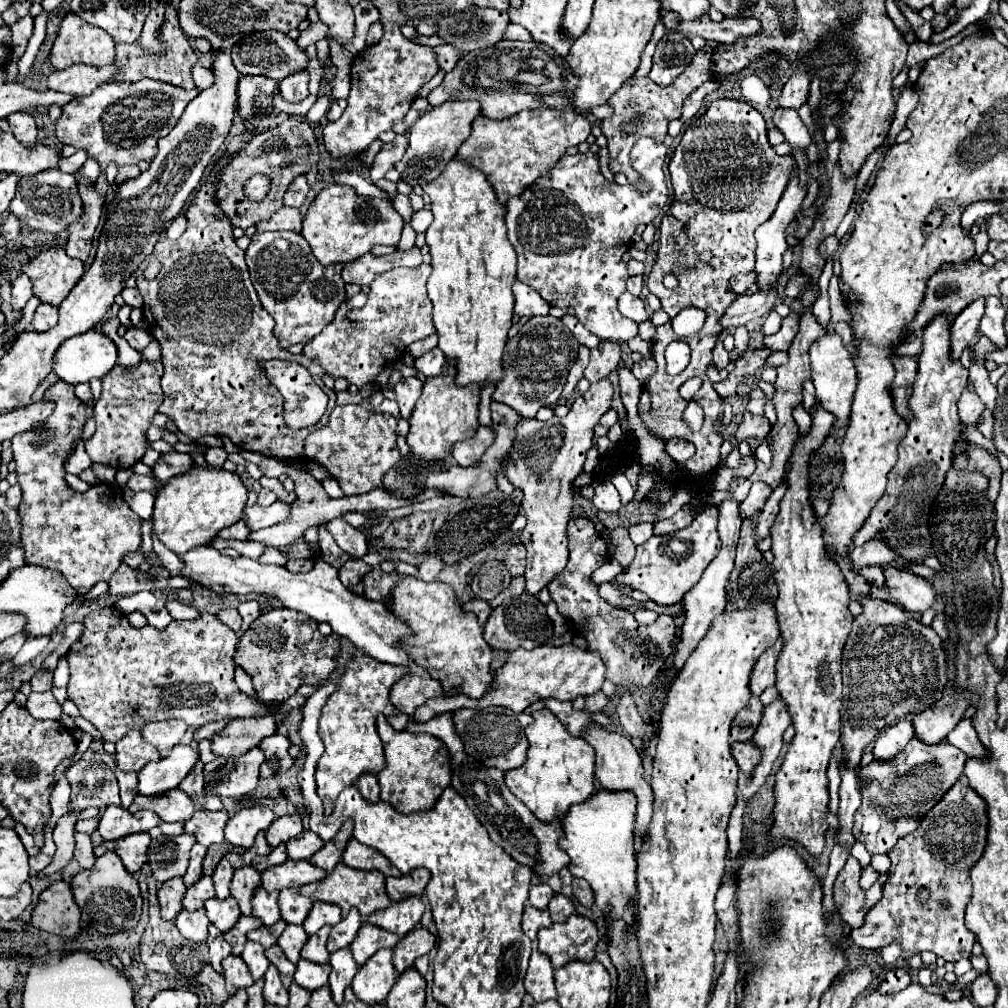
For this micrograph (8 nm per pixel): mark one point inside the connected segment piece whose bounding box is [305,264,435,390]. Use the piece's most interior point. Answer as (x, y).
(357, 345)

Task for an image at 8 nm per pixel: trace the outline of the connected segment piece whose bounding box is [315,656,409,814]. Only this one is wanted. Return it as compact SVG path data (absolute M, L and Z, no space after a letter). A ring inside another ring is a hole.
M363 656L363 666L347 668L345 672L341 672L335 694L327 698L319 718L319 736L325 744L325 752L317 762L315 778L317 794L321 796L327 814L331 814L339 792L345 786L355 784L359 774L363 772L377 774L385 766L383 744L375 730L377 716L387 714L387 722L397 730L403 730L405 724L409 722L409 716L399 714L395 706L389 702L389 690L399 678L403 678L403 674L405 674L403 668L377 662L369 656Z

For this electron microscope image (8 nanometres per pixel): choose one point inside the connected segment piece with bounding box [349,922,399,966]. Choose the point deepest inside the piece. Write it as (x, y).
(369, 939)

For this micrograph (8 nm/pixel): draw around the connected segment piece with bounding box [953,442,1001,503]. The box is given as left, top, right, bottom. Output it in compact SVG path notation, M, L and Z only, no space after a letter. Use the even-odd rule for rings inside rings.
M967 442L965 450L957 456L953 456L953 468L957 472L965 472L965 470L977 470L983 472L990 481L990 487L985 491L985 496L990 503L994 503L999 490L1001 480L1001 466L999 460L987 452L983 446Z

